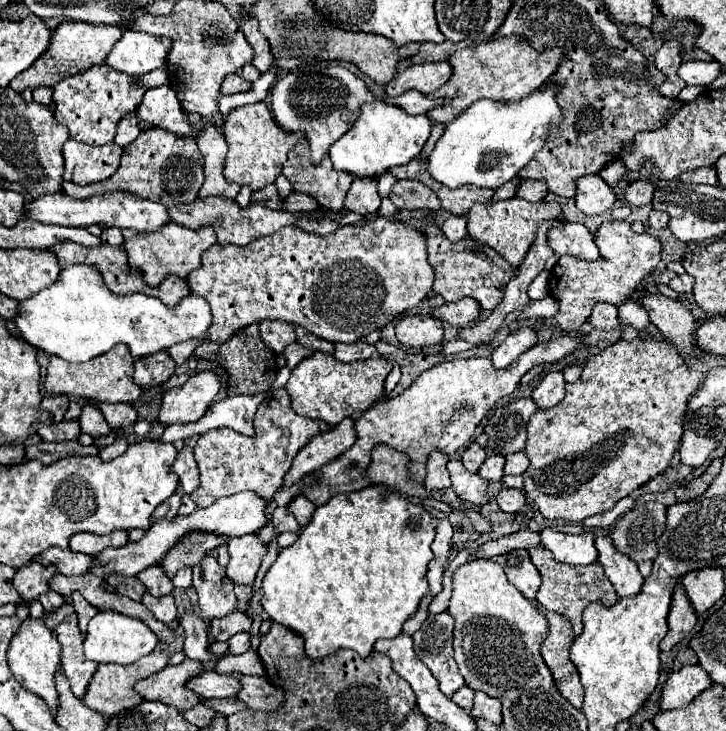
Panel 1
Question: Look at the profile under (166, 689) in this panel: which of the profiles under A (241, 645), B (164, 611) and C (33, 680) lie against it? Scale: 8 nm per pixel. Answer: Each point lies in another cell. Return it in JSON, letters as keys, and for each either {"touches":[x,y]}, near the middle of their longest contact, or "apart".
{"A":"apart","B":"apart","C":"apart"}

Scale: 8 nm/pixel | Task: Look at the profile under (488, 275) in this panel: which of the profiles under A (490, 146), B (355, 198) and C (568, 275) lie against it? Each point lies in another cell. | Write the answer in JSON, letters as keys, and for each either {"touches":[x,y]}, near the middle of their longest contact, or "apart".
{"A":"apart","B":"apart","C":"apart"}

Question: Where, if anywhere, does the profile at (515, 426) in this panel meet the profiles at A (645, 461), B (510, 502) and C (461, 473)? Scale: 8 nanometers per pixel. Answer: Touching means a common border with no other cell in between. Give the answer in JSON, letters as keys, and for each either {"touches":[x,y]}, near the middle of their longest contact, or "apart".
{"A":{"touches":[527,429]},"B":"apart","C":"apart"}

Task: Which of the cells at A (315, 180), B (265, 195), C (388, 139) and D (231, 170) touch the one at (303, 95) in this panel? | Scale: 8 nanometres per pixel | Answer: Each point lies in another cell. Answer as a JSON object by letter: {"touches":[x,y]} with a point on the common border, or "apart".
{"A":{"touches":[310,151]},"B":"apart","C":{"touches":[350,126]},"D":{"touches":[282,126]}}

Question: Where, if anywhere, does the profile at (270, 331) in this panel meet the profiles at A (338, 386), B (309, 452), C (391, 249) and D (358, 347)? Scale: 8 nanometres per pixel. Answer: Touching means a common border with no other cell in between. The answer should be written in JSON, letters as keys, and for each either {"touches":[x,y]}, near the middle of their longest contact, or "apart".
{"A":"apart","B":"apart","C":{"touches":[277,320]},"D":"apart"}

